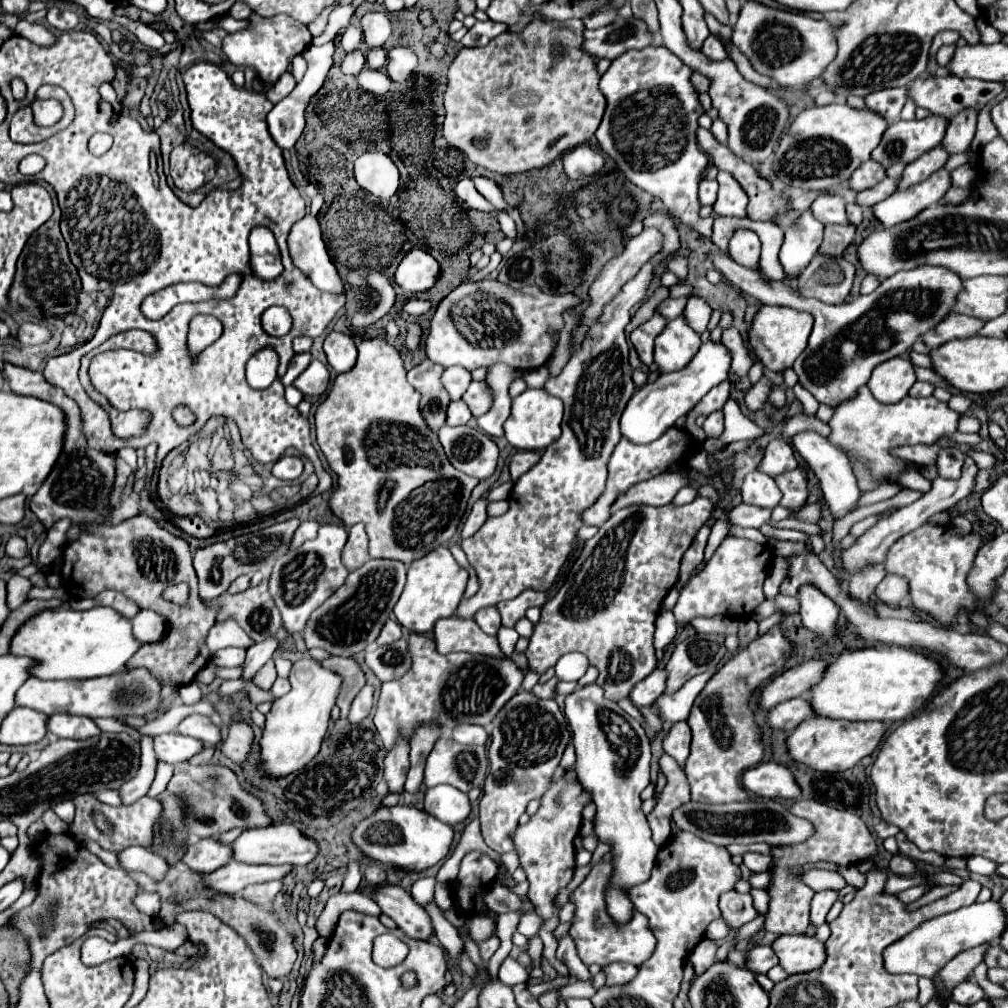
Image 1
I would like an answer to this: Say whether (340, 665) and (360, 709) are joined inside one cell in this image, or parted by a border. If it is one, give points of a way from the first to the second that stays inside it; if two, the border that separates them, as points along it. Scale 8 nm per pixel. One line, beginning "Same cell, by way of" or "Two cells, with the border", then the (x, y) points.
Two cells, with the border (346, 720), (353, 699), (355, 699), (355, 697), (359, 694), (359, 691), (361, 691), (361, 689), (367, 684)

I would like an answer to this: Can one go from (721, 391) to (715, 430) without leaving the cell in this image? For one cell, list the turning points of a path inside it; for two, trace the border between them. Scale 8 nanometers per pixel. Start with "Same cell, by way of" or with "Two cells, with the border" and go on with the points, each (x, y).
Two cells, with the border (706, 416), (710, 415), (713, 411), (723, 410)

